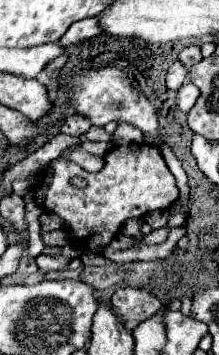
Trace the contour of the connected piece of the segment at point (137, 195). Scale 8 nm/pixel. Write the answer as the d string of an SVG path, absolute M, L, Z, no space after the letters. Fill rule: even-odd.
M129 144L129 146L117 146L115 150L109 150L105 156L105 166L99 172L87 172L81 166L71 166L69 160L63 158L55 158L53 162L49 162L51 174L43 174L39 176L39 180L49 180L47 188L45 188L45 200L43 200L43 208L49 214L55 214L59 218L63 218L63 230L69 234L69 238L79 244L83 242L85 250L91 248L105 248L115 234L121 230L121 226L125 224L125 220L129 218L143 218L145 214L153 212L153 210L167 210L179 196L179 190L175 186L175 178L169 172L161 152L153 146L153 144ZM71 176L81 176L87 180L87 188L85 190L75 190L69 184Z

